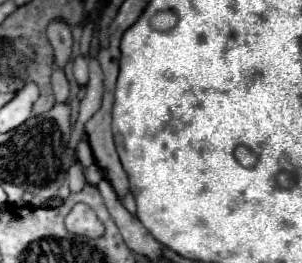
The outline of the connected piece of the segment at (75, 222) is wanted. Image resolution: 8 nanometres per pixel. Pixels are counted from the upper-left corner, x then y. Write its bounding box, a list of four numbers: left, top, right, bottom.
[65,205,103,237]

